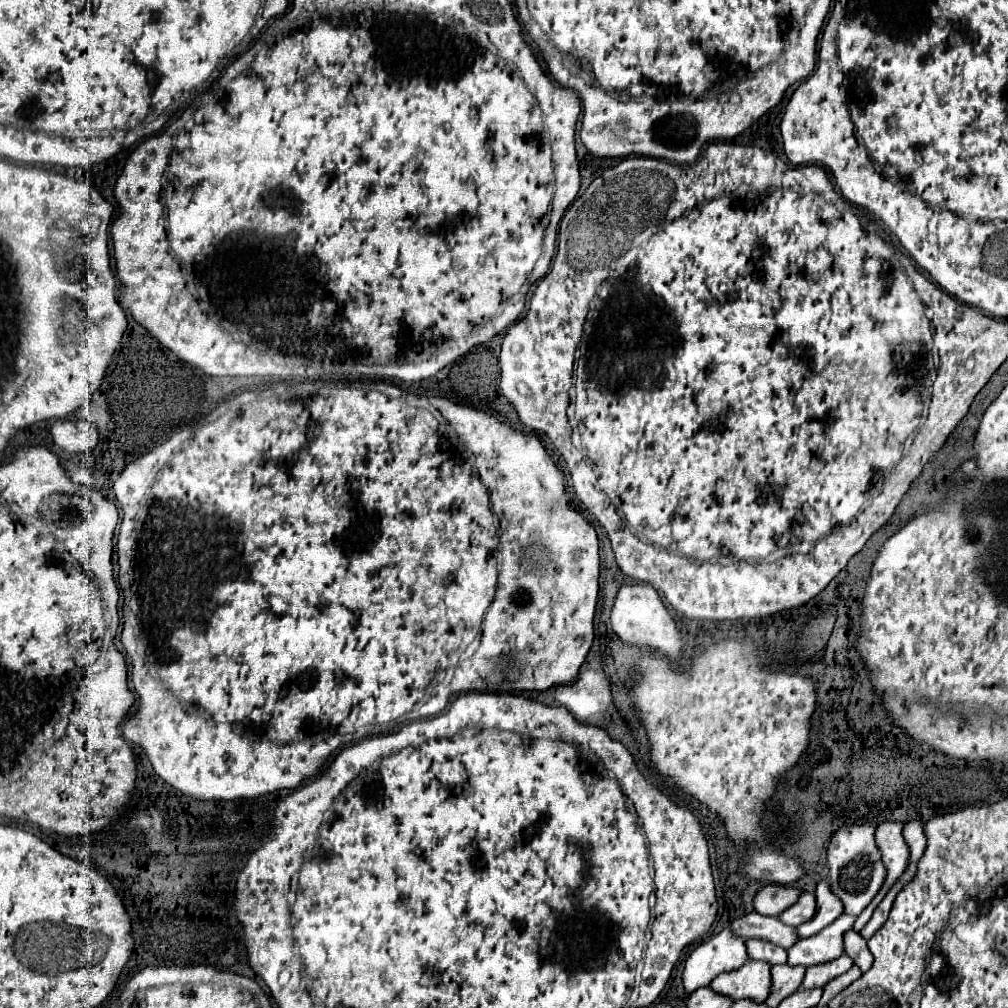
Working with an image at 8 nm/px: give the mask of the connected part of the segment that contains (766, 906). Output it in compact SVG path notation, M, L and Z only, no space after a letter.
M768 884L764 886L756 898L754 898L754 910L758 914L768 914L768 916L776 916L780 912L784 912L786 908L790 908L802 894L800 888L794 886L778 886L778 884Z

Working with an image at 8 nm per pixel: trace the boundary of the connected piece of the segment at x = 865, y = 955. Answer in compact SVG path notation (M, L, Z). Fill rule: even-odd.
M848 930L846 932L846 938L844 938L844 952L854 960L854 964L862 970L862 972L868 972L870 966L872 966L872 954L866 946L866 940L854 932L854 930Z

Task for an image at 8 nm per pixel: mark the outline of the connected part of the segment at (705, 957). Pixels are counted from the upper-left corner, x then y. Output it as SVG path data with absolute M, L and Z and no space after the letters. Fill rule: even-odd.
M730 928L712 936L692 950L684 964L684 988L694 992L700 986L708 986L718 974L740 968L748 960L744 938L736 936Z

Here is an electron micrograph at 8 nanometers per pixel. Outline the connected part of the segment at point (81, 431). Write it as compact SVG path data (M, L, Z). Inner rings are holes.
M78 418L56 420L50 428L50 434L54 444L70 454L92 452L98 444L98 430L90 422Z

